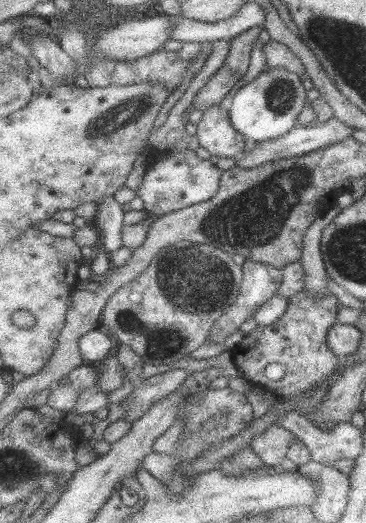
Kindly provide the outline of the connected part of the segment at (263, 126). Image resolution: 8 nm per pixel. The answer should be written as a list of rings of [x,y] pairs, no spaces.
[[[270,69],[242,87],[235,96],[231,109],[231,120],[238,131],[251,143],[273,141],[287,136],[299,125],[303,109],[311,103],[310,93],[301,76],[289,69]]]

